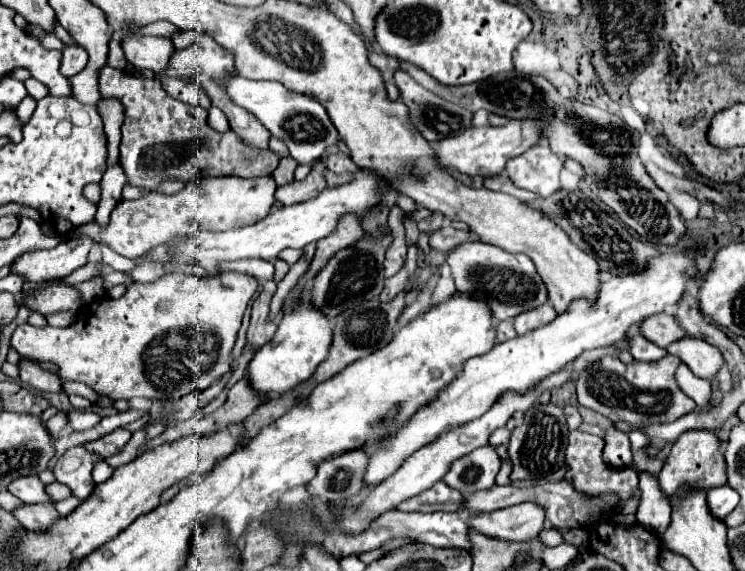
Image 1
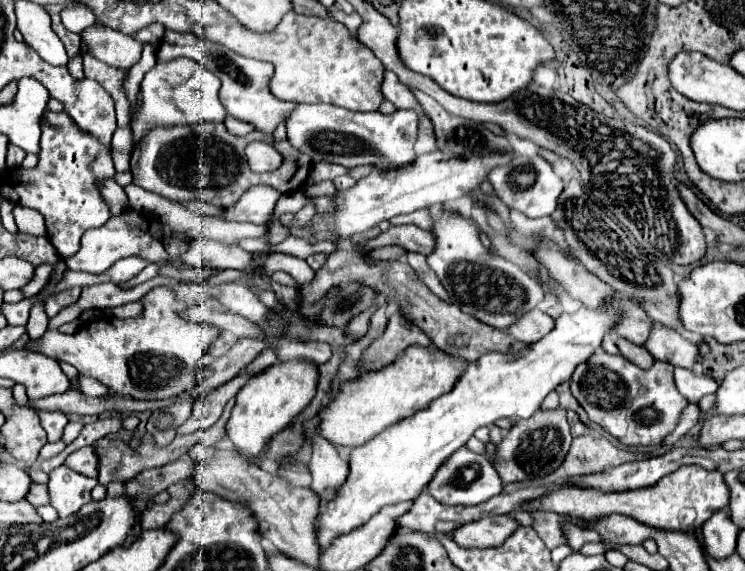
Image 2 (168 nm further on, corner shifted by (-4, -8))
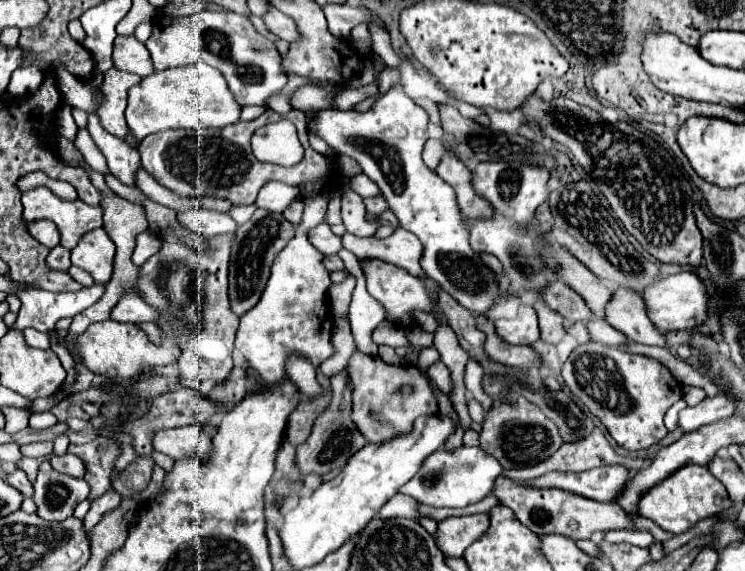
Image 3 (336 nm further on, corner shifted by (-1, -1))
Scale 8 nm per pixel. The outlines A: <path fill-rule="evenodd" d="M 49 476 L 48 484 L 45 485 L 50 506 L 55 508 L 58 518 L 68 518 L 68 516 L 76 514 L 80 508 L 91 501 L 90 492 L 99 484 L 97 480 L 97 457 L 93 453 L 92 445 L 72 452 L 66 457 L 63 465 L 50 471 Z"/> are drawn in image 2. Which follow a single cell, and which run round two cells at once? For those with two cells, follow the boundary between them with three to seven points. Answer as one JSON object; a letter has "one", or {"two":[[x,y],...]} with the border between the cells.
{"A":{"two":[[63,465],[80,473],[96,479]]}}

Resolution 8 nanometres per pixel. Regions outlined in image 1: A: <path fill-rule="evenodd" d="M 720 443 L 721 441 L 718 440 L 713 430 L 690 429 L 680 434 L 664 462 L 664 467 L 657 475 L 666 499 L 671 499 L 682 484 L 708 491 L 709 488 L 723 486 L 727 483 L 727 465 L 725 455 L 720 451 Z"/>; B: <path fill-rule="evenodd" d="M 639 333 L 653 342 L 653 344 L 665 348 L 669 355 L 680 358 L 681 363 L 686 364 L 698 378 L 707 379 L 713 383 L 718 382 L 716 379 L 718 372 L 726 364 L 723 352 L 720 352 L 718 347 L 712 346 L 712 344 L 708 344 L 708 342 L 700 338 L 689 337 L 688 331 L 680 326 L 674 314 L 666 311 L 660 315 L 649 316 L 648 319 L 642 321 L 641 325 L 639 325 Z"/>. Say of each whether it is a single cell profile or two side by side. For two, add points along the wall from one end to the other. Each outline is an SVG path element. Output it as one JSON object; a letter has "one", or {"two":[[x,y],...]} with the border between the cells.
{"A":"one","B":{"two":[[689,337],[684,337],[674,342],[666,350]]}}

